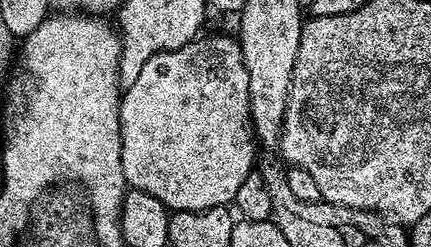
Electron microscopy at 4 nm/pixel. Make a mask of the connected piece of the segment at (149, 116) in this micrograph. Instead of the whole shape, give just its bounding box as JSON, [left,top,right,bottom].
[119,34,257,211]

